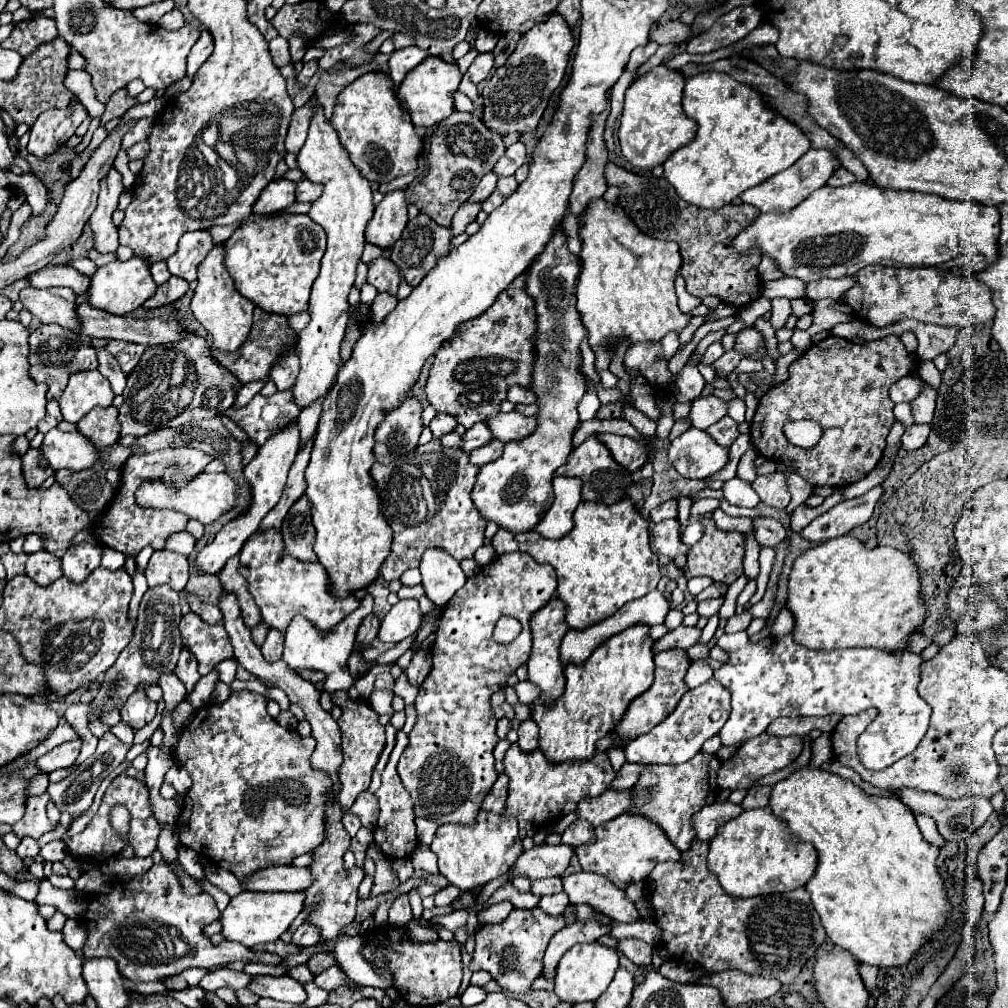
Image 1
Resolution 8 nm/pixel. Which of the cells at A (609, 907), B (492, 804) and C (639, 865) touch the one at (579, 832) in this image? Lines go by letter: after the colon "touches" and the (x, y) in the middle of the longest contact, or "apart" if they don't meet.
A: apart
B: apart
C: touches (590, 841)

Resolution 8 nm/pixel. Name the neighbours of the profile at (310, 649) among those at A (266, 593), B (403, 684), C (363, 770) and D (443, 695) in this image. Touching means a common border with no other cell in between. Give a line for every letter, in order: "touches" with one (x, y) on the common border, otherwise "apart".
A: touches (316, 627)
B: apart
C: touches (339, 690)
D: apart

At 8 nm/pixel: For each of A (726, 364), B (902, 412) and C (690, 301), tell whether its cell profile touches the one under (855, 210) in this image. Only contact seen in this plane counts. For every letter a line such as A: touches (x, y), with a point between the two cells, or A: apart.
A: apart
B: apart
C: apart

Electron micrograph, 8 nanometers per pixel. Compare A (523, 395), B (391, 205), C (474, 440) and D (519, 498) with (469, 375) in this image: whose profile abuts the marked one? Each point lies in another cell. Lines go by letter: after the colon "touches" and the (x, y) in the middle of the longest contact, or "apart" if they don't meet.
A: touches (514, 385)
B: apart
C: touches (475, 424)
D: touches (535, 327)

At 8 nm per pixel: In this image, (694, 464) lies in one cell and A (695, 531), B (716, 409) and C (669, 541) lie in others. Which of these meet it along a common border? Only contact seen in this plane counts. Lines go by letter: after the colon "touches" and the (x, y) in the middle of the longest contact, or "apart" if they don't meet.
A: apart
B: touches (698, 428)
C: apart

